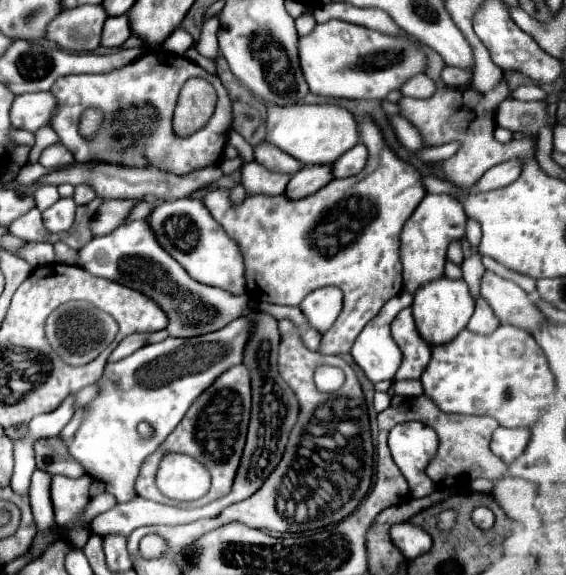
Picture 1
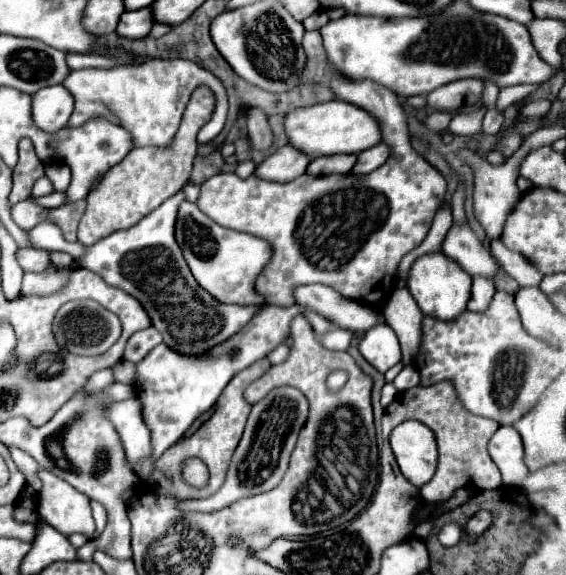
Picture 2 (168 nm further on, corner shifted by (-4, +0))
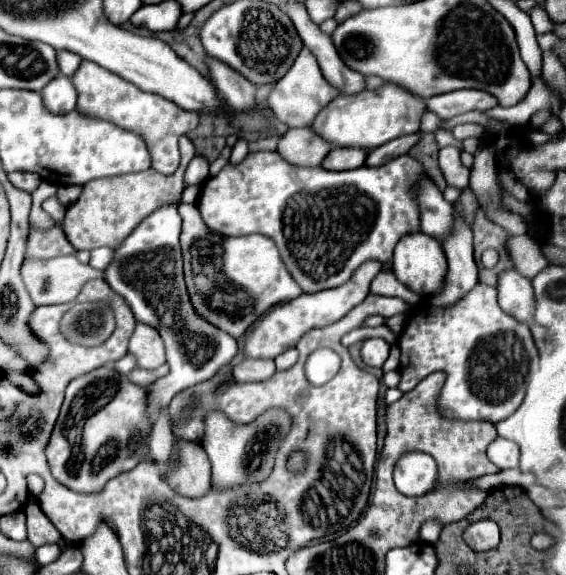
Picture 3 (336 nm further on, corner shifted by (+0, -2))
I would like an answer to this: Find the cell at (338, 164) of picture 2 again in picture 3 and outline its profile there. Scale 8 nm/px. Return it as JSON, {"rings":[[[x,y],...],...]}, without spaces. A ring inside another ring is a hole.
{"rings":[[[337,147],[331,149],[327,153],[327,157],[323,159],[321,167],[329,169],[329,171],[349,171],[349,169],[357,169],[365,163],[365,155],[367,151],[361,149],[351,149],[351,147]]]}

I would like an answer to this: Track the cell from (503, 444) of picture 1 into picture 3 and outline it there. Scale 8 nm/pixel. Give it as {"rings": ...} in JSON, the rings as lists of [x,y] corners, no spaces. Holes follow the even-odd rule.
{"rings":[[[497,437],[489,447],[487,447],[487,457],[491,463],[495,463],[499,469],[511,469],[519,467],[519,445],[515,441]]]}

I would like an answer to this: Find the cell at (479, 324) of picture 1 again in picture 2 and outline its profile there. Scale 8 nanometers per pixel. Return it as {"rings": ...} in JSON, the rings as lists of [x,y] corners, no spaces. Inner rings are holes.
{"rings":[[[471,277],[471,299],[467,303],[469,311],[483,311],[495,295],[495,285],[487,277]]]}

